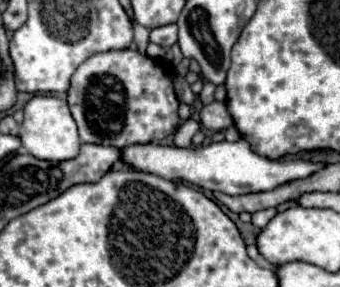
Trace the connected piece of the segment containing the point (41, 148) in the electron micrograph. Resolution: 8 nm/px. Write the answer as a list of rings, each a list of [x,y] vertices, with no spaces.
[[[37,95],[25,105],[25,121],[21,123],[19,139],[29,155],[45,161],[67,161],[79,155],[79,135],[77,123],[71,117],[67,103],[53,95]]]

